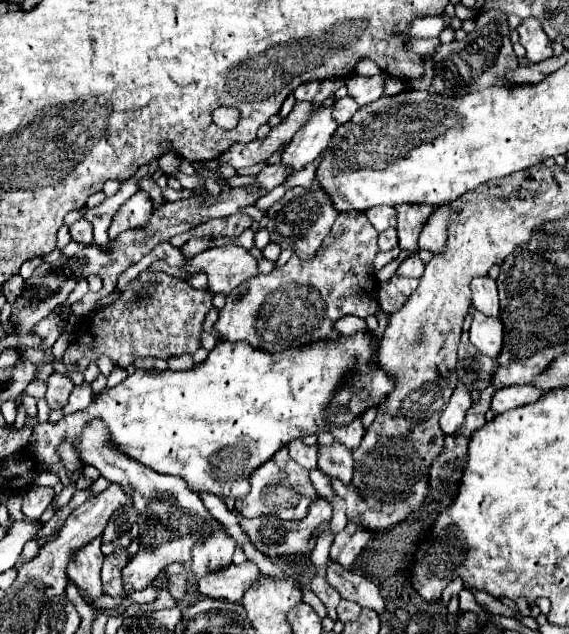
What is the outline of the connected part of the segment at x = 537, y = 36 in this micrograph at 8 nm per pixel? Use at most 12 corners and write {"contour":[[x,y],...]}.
{"contour":[[537,19],[517,27],[527,59],[539,63],[553,55],[551,41]]}

